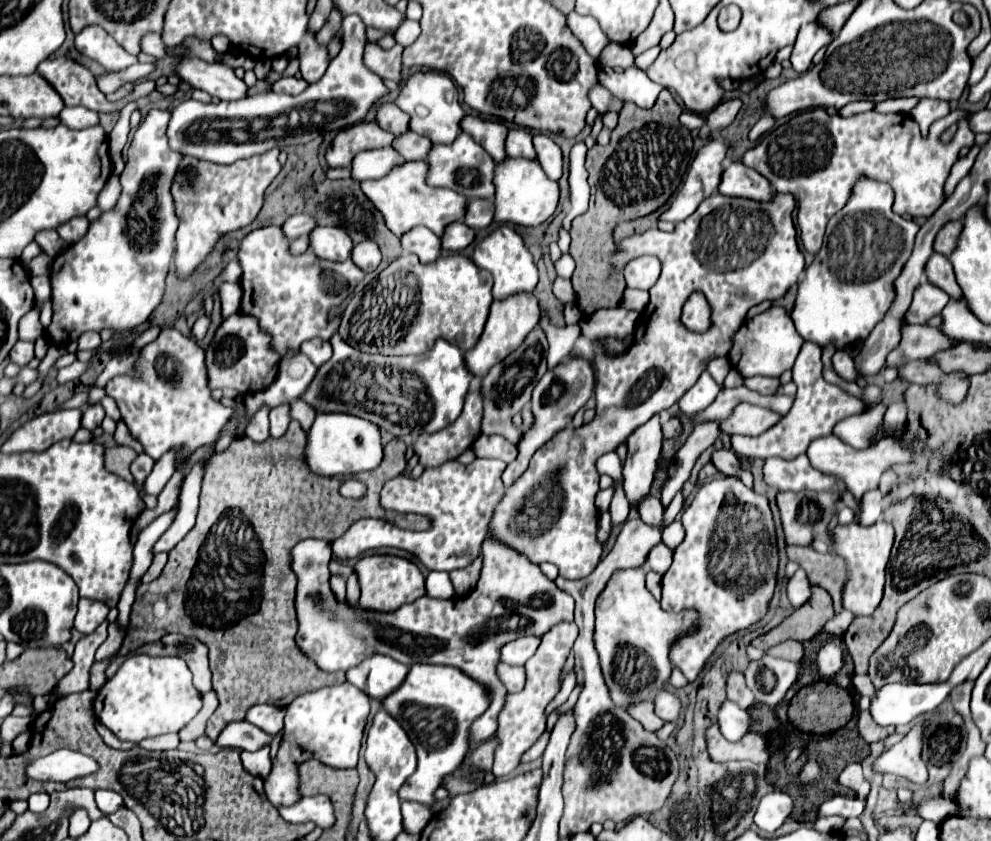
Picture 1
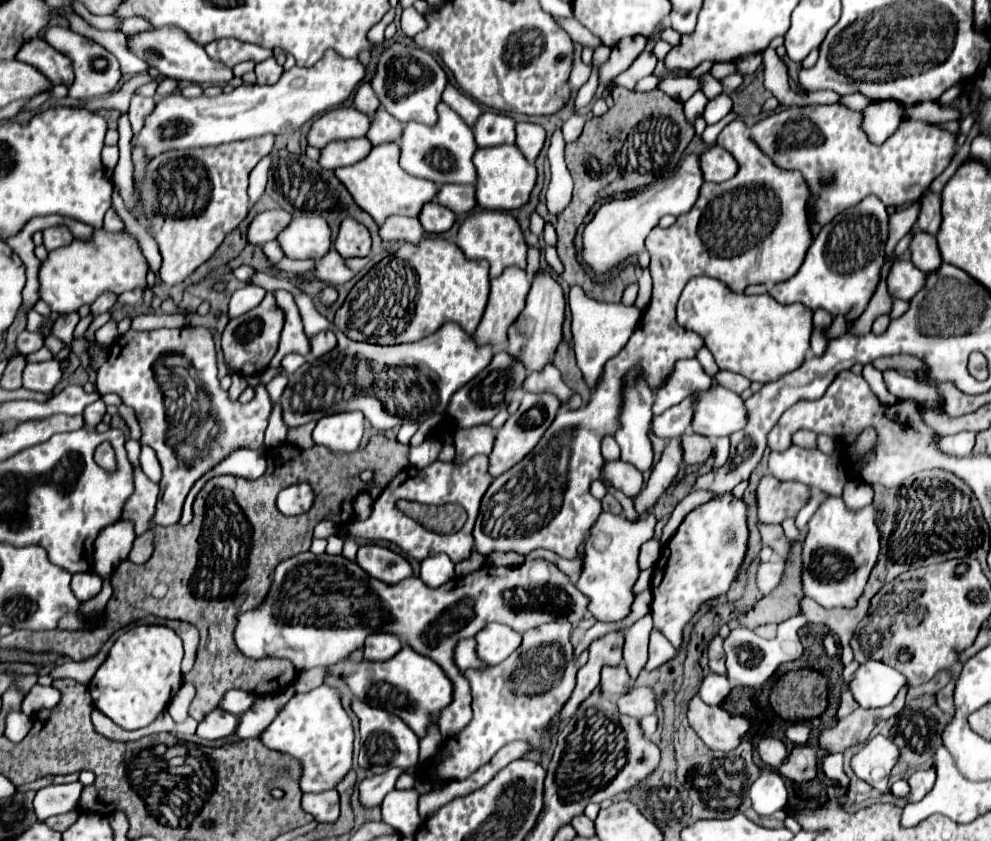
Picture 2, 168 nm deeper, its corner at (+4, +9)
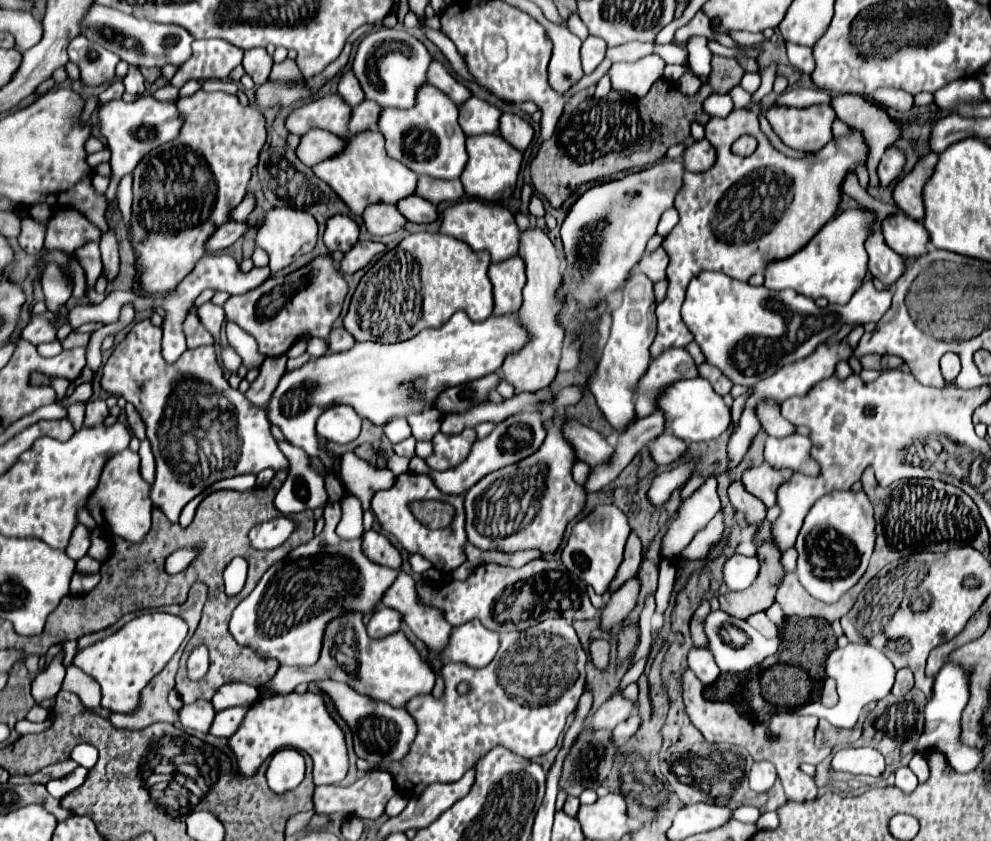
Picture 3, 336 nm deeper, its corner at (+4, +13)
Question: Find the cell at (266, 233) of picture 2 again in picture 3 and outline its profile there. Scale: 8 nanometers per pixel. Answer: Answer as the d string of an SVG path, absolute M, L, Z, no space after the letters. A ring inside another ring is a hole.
M228 221L226 225L220 225L220 229L216 229L216 233L212 233L212 237L208 239L206 251L208 251L208 253L214 253L214 251L220 251L220 249L226 249L226 247L230 247L238 237L242 237L246 231L248 231L246 223Z

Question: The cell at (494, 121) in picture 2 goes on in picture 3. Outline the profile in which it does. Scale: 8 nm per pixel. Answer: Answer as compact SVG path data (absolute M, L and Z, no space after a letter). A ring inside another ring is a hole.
M468 97L464 105L458 105L460 111L460 127L466 135L480 135L480 133L496 133L498 131L498 119L500 119L500 109L478 99L478 97Z

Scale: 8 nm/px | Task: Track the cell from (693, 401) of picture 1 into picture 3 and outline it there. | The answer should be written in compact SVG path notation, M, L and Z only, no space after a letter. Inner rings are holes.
M668 349L660 357L652 359L644 377L640 377L638 397L634 399L634 419L646 417L654 411L656 397L666 385L692 377L698 377L696 363L684 349Z

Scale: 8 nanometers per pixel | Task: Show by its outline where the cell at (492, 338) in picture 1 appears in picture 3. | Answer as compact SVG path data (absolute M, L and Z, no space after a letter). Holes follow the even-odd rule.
M520 255L508 261L490 263L488 277L494 285L494 315L516 313L522 305L522 289L526 285L524 261Z

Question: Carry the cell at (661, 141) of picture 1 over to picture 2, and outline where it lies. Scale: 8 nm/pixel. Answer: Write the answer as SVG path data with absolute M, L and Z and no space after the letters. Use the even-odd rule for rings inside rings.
M616 87L612 97L614 107L602 119L588 119L582 135L574 143L566 145L566 165L574 177L574 197L572 203L566 207L564 215L560 215L556 225L558 233L556 249L566 269L564 281L568 285L580 285L590 299L602 303L620 303L624 287L636 281L636 265L626 263L624 269L618 271L618 275L610 275L608 279L596 281L592 275L586 273L584 263L578 261L578 251L574 247L574 237L580 223L584 223L586 215L598 201L642 189L652 181L658 181L660 177L670 177L680 165L682 153L694 137L694 127L686 121L682 103L668 97L660 89L648 93L636 93L626 87ZM634 135L640 135L640 147L636 149L638 165L630 163L628 155L622 157L622 149L626 151L626 147L634 143Z

